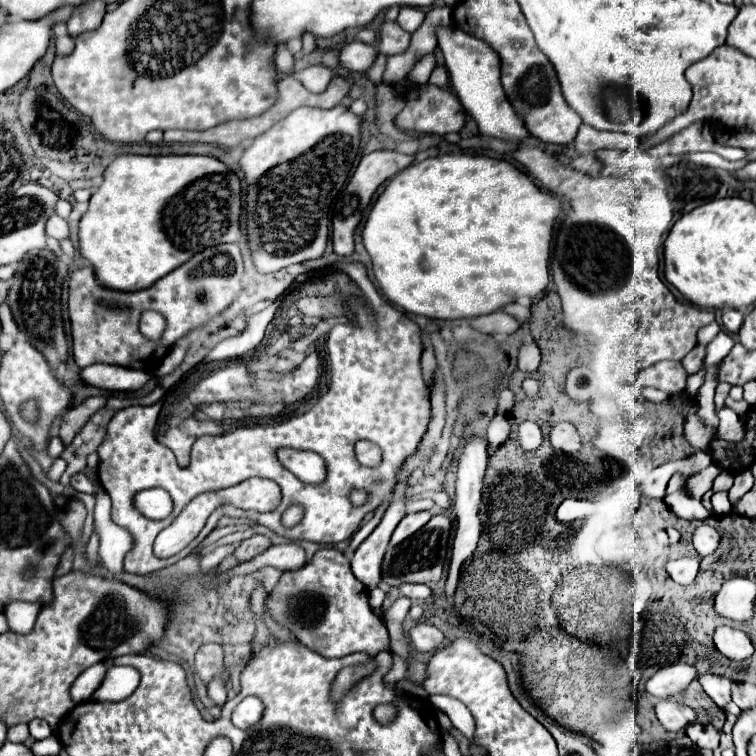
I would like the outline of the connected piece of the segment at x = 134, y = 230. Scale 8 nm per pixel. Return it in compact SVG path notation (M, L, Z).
M122 154L104 170L104 182L80 218L80 254L92 262L102 286L120 292L146 290L196 252L222 242L238 242L242 238L240 208L240 180L212 156Z

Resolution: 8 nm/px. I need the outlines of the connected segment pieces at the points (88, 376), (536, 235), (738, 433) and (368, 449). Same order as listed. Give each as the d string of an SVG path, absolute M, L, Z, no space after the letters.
M92 364L82 370L82 380L86 384L104 388L104 390L138 390L148 382L144 370L124 368L118 364Z
M442 154L408 166L388 182L368 214L362 242L370 254L374 276L392 304L428 318L476 318L496 312L520 296L534 298L546 290L552 230L560 214L560 198L538 188L510 162L472 154Z
M722 406L716 410L716 416L720 420L720 428L718 428L718 436L724 438L724 440L732 440L732 442L738 442L746 436L746 432L742 430L742 420L736 416L736 412L730 408L730 406Z
M360 440L356 443L356 457L362 465L373 466L381 462L381 450L373 444L367 440Z

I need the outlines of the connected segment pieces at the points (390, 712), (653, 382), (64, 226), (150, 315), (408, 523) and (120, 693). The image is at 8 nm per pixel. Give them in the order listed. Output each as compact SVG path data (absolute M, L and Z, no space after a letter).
M391 704L379 705L375 708L374 715L378 722L388 724L396 715L396 708Z
M664 360L658 364L652 364L636 374L634 380L636 386L652 386L666 394L676 394L686 388L686 370L680 362Z
M50 216L48 218L48 222L46 222L46 234L48 236L52 236L52 238L56 238L56 240L62 240L62 238L68 238L68 222L64 220L64 218L60 218L60 216Z
M144 312L142 314L142 318L140 318L140 332L148 340L158 342L162 338L162 334L164 334L164 328L166 328L166 320L158 312Z
M416 512L416 514L408 514L408 516L404 516L402 522L398 524L398 528L396 528L394 534L392 534L390 548L398 546L398 544L404 542L408 536L412 536L414 532L418 532L430 518L432 518L430 512Z
M110 666L104 684L94 692L92 700L124 700L128 698L140 682L140 674L132 666Z

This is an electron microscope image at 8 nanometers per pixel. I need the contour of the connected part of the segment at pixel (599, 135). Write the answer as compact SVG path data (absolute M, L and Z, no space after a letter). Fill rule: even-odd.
M580 126L578 136L574 140L574 150L578 154L598 152L598 150L606 150L606 148L626 150L626 134L600 132L600 130L594 130L592 126Z

